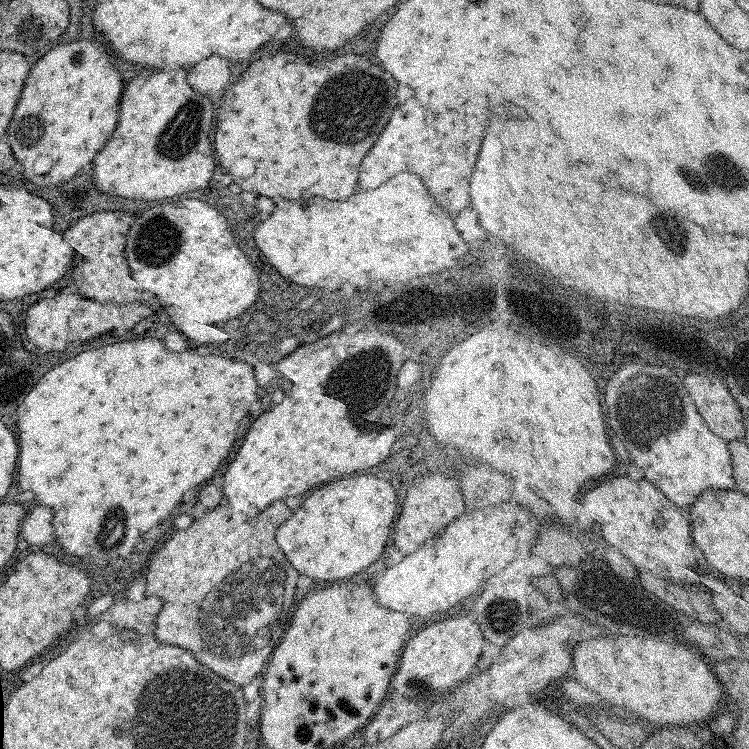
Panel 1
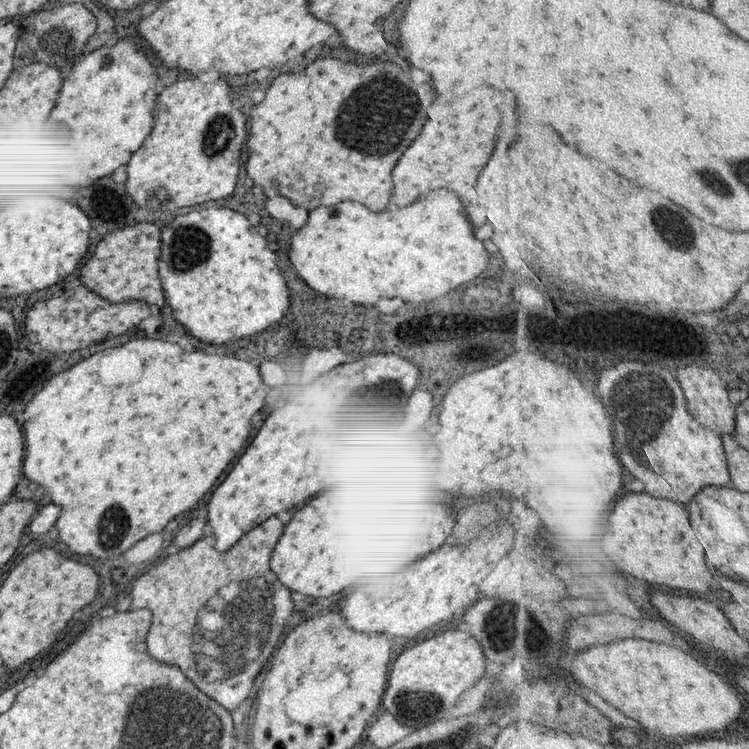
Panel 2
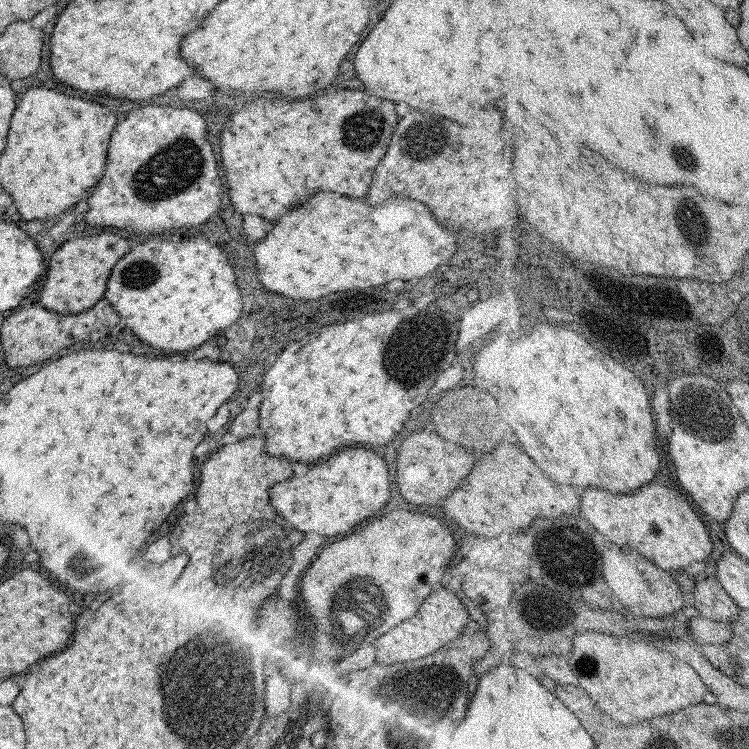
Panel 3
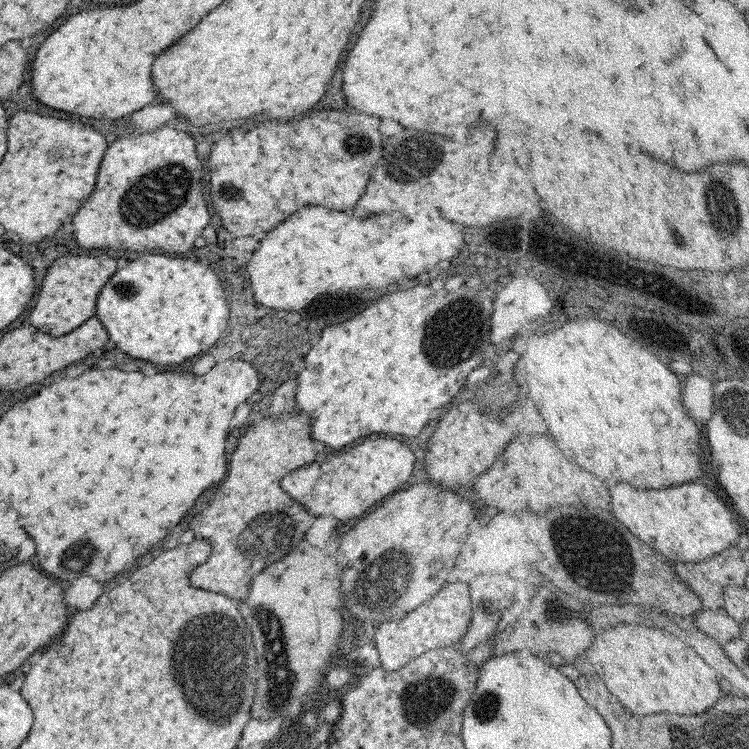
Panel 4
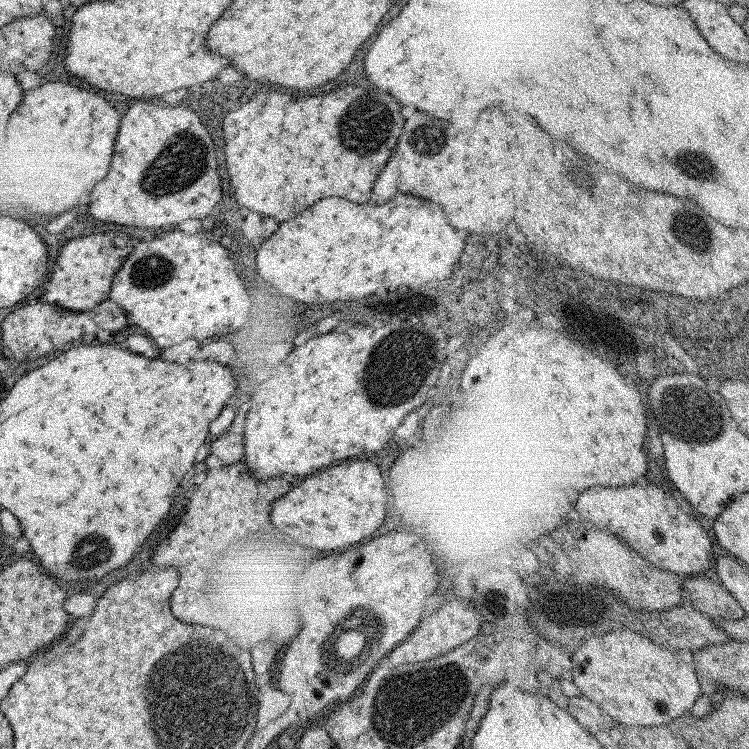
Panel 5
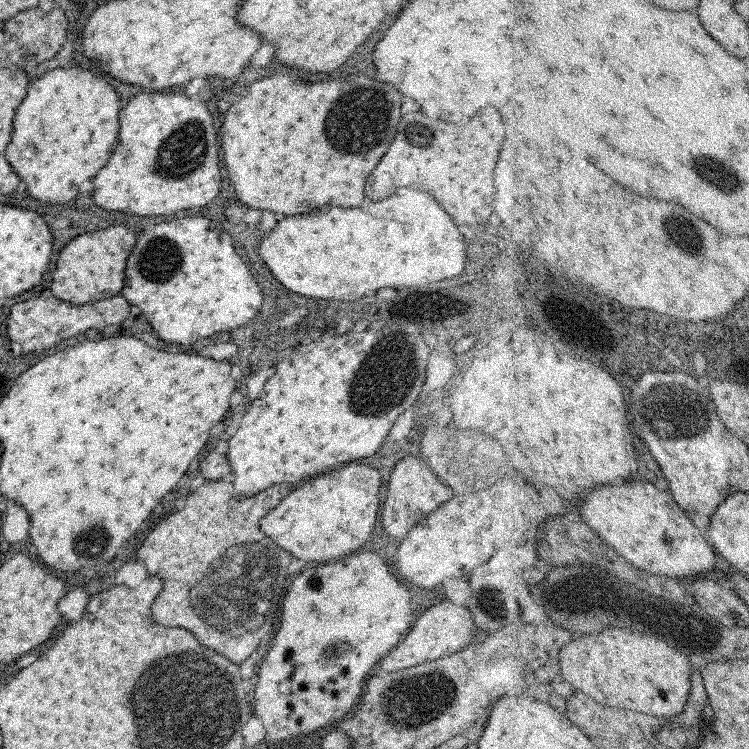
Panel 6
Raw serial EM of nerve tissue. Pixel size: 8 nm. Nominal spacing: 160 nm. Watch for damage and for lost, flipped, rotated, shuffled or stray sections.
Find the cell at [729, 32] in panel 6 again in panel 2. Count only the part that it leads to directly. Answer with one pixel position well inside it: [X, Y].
[738, 8]

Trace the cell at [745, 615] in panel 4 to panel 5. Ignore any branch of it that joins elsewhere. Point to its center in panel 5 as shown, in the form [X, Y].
[708, 595]

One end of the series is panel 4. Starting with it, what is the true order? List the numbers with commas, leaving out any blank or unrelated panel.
4, 3, 5, 6, 1, 2

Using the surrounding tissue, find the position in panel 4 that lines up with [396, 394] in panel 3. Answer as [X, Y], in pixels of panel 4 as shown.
[413, 389]

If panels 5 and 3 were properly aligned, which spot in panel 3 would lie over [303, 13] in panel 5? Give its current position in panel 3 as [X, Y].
[297, 9]

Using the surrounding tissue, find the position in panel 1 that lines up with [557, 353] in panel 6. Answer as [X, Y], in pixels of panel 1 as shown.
[545, 346]

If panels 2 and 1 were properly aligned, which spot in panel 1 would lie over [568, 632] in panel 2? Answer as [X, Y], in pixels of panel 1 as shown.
[572, 626]

